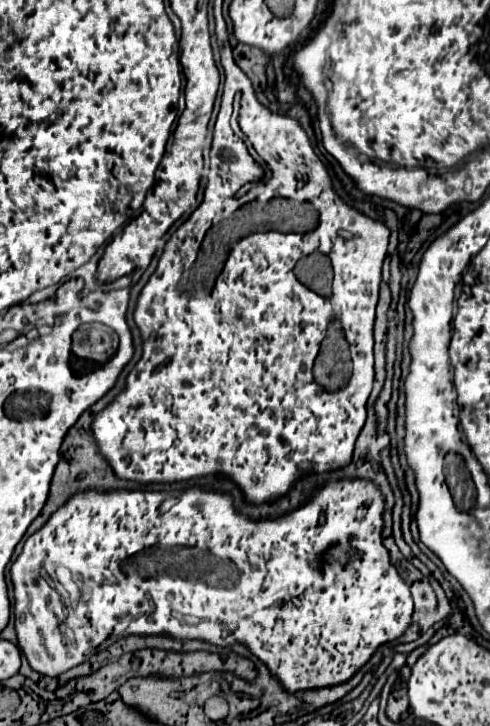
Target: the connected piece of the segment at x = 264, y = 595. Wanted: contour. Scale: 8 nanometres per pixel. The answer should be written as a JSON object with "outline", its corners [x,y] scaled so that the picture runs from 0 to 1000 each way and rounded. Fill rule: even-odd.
{"outline":[[[669,663],[620,698],[600,704],[588,712],[576,712],[567,718],[514,718],[506,712],[494,712],[478,704],[473,687],[465,682],[420,676],[408,671],[392,671],[359,685],[359,693],[351,698],[335,701],[335,693],[355,685],[347,679],[290,679],[290,676],[176,676],[167,682],[151,682],[135,693],[135,698],[122,698],[102,718],[86,726],[86,731],[73,731],[49,751],[41,767],[20,781],[20,795],[29,806],[29,866],[37,875],[37,891],[49,897],[61,919],[86,930],[118,933],[122,927],[163,916],[176,910],[188,899],[200,899],[212,886],[229,888],[241,877],[253,875],[347,875],[359,880],[416,880],[437,888],[461,891],[478,883],[490,883],[514,894],[514,899],[539,910],[555,930],[571,935],[571,941],[592,952],[616,952],[616,949],[641,949],[641,946],[665,946],[686,944],[706,935],[714,935],[767,897],[771,888],[788,883],[804,883],[816,877],[829,864],[837,861],[841,847],[841,820],[833,806],[816,798],[808,784],[796,778],[792,759],[784,756],[776,745],[780,731],[780,704],[784,704],[784,687],[776,674],[755,663]],[[718,753],[722,773],[702,778],[702,764]],[[114,781],[139,781],[151,792],[184,792],[171,798],[171,803],[184,809],[188,820],[176,831],[157,831],[151,836],[135,836],[127,828],[127,809],[114,800]]]}

